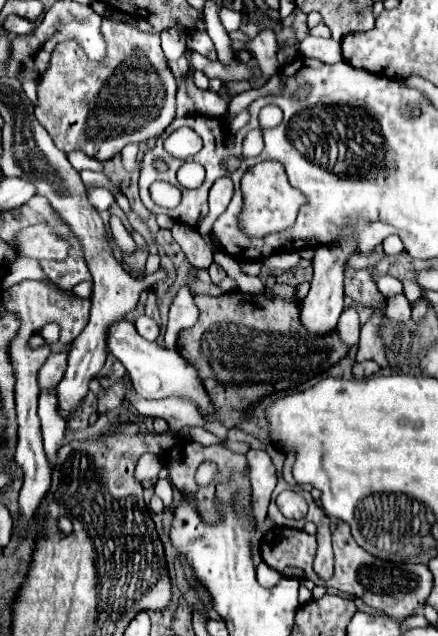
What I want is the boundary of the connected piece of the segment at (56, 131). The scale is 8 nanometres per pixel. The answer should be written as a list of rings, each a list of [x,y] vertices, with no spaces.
[[[104,19],[100,29],[106,41],[104,61],[88,61],[76,41],[56,45],[50,67],[38,83],[36,119],[60,151],[70,153],[80,149],[88,157],[106,161],[128,143],[160,137],[172,123],[176,111],[176,79],[162,53],[158,35],[142,33],[112,19]]]

